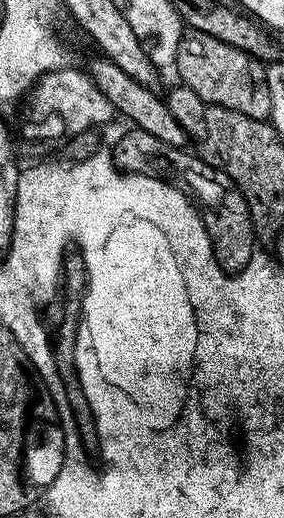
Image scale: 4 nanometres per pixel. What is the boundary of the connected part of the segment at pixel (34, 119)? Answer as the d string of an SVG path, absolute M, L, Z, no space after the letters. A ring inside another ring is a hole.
M66 67L63 69L56 69L50 73L44 73L40 79L38 79L37 84L33 86L31 92L28 94L27 100L29 100L29 106L25 109L25 122L21 125L21 133L25 137L30 137L31 140L37 141L53 141L56 137L61 137L68 139L73 133L78 133L84 129L92 130L94 127L101 127L97 125L105 125L108 123L112 117L115 117L115 110L113 104L107 99L107 95L103 95L103 91L99 91L99 87L95 87L92 77L89 76L88 72L82 71L81 73L77 69L72 69L72 67Z

